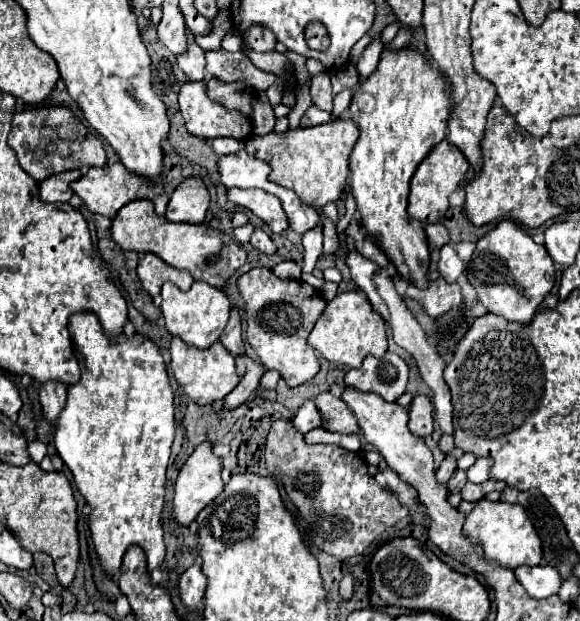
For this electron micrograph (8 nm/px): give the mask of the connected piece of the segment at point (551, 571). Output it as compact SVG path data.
M539 564L539 566L519 566L513 570L517 582L525 588L525 592L531 598L549 598L553 594L557 594L559 586L561 586L561 578L559 572L551 566Z

